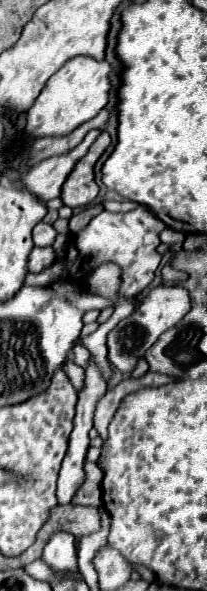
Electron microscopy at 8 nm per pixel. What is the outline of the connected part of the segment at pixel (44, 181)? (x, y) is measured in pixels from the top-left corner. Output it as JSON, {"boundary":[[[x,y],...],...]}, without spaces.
{"boundary":[[[89,130],[87,136],[77,148],[73,148],[69,154],[53,156],[29,170],[29,174],[21,180],[23,188],[31,192],[35,198],[39,198],[43,204],[51,198],[57,198],[61,194],[61,186],[67,178],[67,174],[73,170],[73,166],[79,162],[81,156],[89,150],[89,146],[95,142],[99,136],[99,130]]]}

